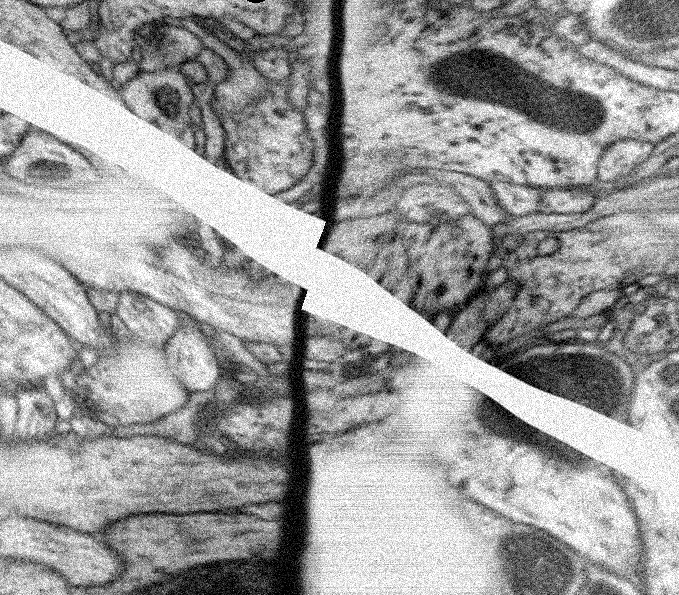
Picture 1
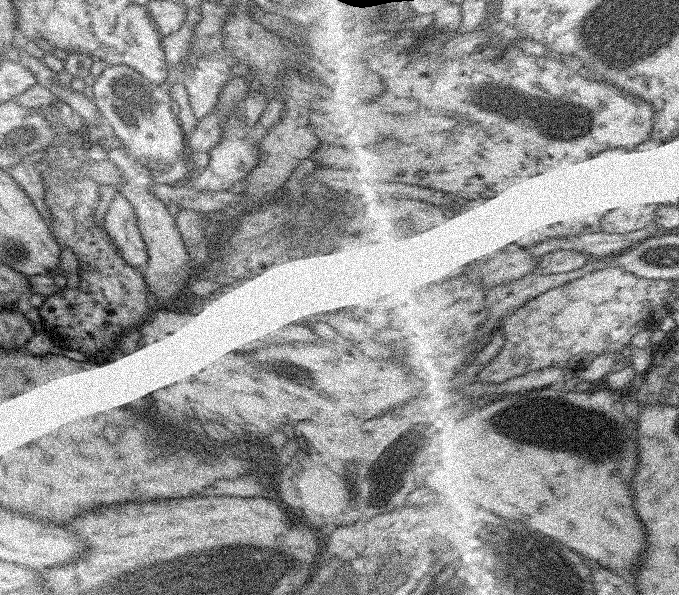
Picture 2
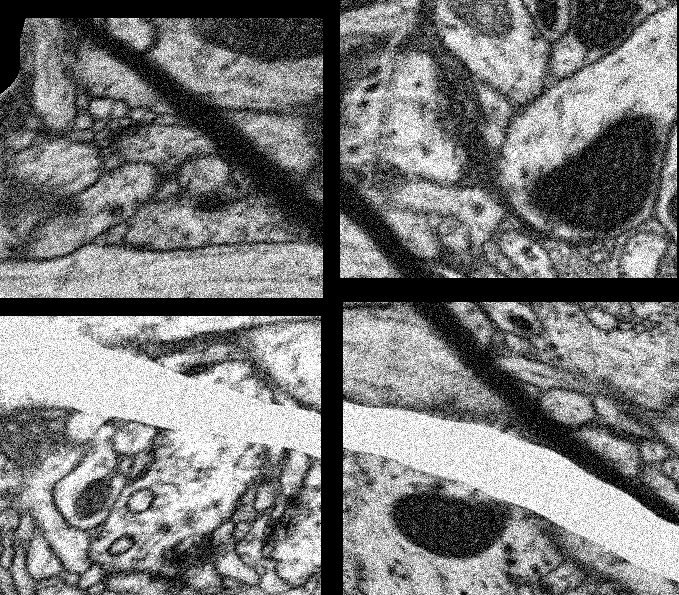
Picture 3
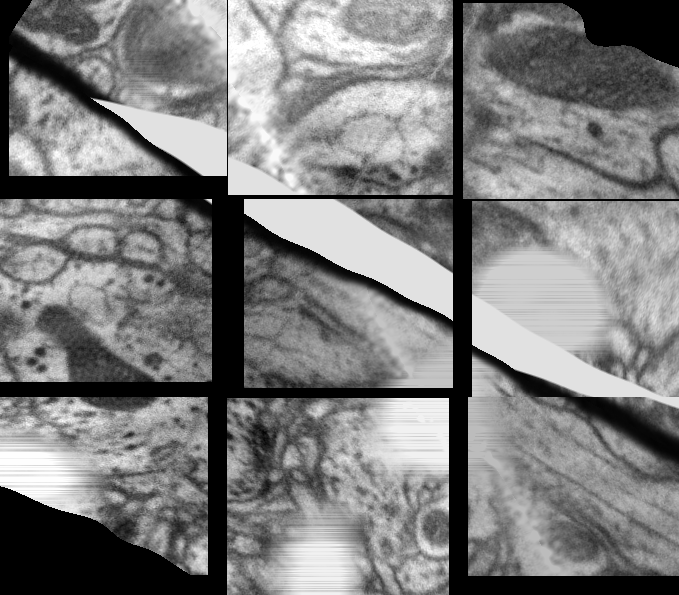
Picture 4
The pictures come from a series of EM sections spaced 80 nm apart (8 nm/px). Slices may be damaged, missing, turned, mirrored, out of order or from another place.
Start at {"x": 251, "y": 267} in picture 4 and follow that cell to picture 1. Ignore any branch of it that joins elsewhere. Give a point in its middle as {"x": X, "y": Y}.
{"x": 427, "y": 202}

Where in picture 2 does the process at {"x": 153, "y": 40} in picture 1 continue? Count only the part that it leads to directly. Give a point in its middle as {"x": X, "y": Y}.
{"x": 168, "y": 16}

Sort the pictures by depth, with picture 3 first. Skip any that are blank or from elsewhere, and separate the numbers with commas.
3, 4, 1, 2

